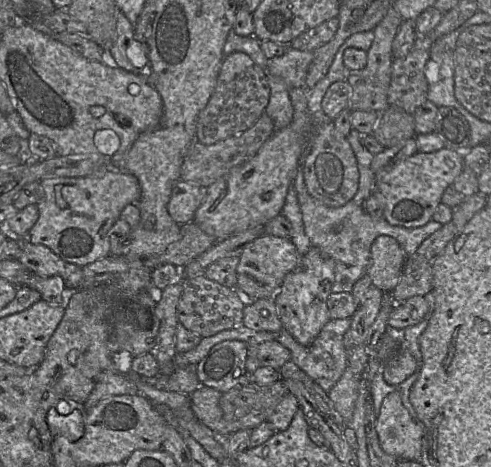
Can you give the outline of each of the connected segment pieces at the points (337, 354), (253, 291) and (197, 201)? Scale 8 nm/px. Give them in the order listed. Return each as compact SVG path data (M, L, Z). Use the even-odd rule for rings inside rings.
M350 318L330 319L308 346L301 345L285 328L275 335L275 339L289 349L291 360L327 393L338 382L348 366L348 352L344 347L343 338L350 324Z
M265 232L246 244L239 257L235 289L247 299L257 300L274 297L285 276L299 265L301 255L290 239Z
M179 179L172 189L167 205L169 215L180 225L193 221L194 215L206 194L207 187Z

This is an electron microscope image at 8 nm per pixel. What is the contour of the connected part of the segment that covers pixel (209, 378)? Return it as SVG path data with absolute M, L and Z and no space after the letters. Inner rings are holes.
M226 340L214 345L195 366L201 384L224 393L247 383L249 376L245 362L248 347L239 340Z

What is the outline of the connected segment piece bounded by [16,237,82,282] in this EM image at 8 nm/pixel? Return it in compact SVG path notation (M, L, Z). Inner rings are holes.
M16 237L19 242L19 260L32 273L40 276L61 276L65 282L82 266L69 263L42 244L32 244L26 237Z

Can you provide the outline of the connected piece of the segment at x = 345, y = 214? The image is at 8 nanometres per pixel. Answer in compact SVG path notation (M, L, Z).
M352 129L347 136L357 159L360 182L356 195L345 205L330 207L314 199L306 188L301 165L294 180L293 187L298 196L306 236L309 238L311 245L320 250L323 257L331 257L335 261L333 293L351 292L355 282L366 274L371 262L371 246L378 236L387 235L395 238L406 254L410 256L416 252L425 239L442 227L442 224L433 219L425 225L415 228L394 226L383 217L373 218L364 211L364 201L376 190L375 174L371 169L374 155L362 145L361 137L362 134L356 129Z

